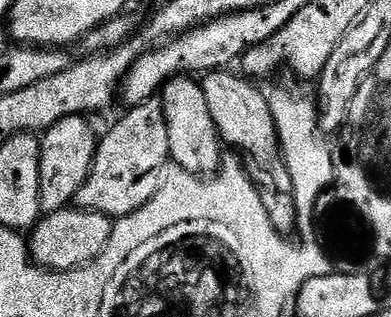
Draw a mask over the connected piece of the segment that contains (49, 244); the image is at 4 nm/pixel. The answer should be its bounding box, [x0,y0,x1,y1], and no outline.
[30,205,113,271]

